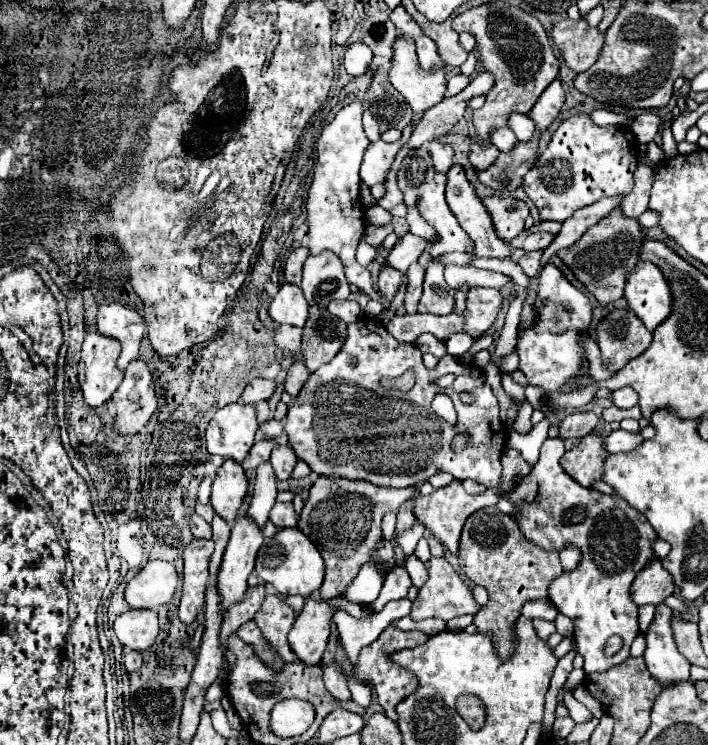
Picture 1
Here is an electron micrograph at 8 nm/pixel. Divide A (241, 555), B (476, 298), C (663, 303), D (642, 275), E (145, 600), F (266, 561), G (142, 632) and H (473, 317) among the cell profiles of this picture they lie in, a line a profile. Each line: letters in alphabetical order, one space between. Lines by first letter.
A
B H
C D
E
F
G

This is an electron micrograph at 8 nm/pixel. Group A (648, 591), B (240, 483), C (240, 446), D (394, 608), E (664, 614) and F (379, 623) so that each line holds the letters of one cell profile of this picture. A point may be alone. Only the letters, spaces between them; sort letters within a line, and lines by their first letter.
A
B
C
D F
E

